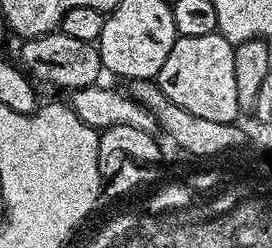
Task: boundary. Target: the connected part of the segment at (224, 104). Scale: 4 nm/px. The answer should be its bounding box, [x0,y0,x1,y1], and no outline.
[156,32,240,122]

